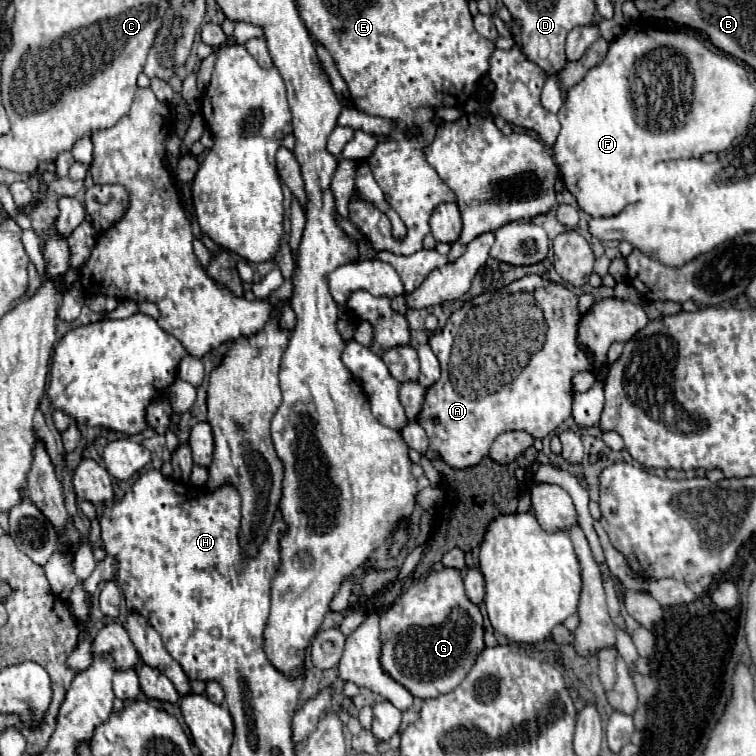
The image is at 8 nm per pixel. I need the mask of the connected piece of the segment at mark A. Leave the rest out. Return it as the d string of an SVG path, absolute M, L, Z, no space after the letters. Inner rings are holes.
M526 275L496 293L484 293L466 301L460 311L454 311L444 329L428 341L442 365L442 377L426 391L422 411L416 417L430 439L424 455L428 459L440 455L448 465L464 469L480 463L480 459L488 455L492 441L504 431L526 431L534 439L550 437L554 429L570 417L572 377L580 371L594 369L588 357L590 351L578 343L576 333L580 319L582 313L578 311L576 293L542 275ZM450 363L456 363L456 389L450 381Z

